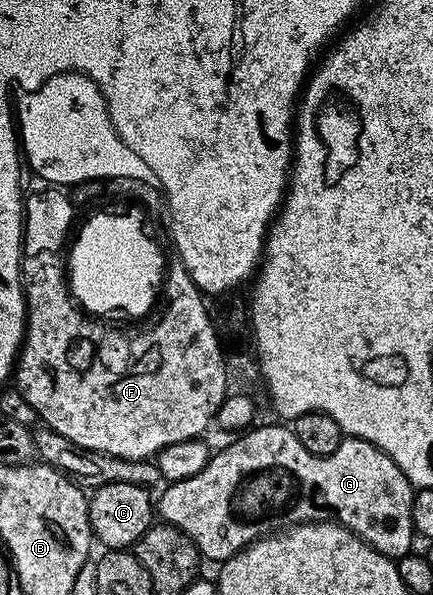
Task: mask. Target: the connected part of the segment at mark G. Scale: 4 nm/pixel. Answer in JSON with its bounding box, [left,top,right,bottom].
[156,424,416,564]

